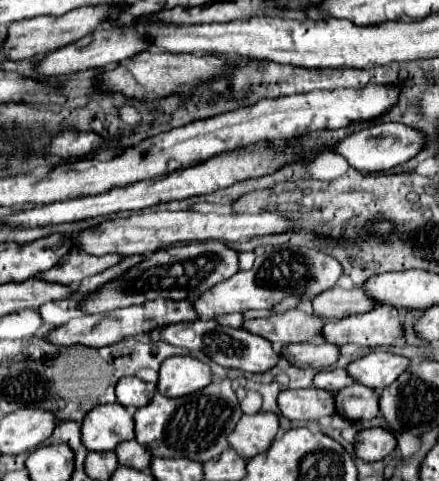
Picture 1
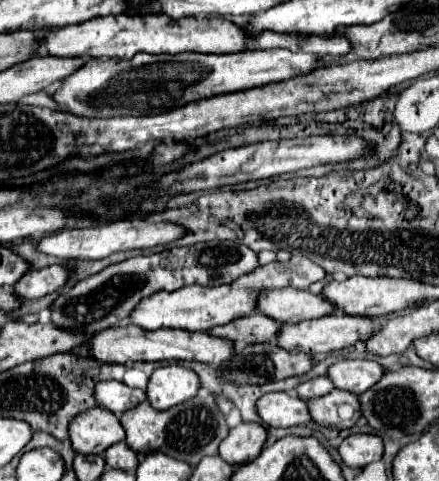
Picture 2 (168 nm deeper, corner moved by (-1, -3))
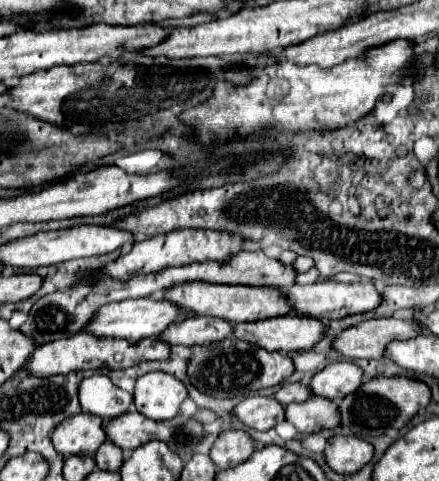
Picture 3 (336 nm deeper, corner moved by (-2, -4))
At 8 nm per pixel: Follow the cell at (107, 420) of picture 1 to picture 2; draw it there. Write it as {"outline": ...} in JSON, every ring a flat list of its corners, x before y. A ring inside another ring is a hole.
{"outline":[[102,407,78,413,70,423,70,441,76,453,104,453,110,445,124,441,120,419]]}

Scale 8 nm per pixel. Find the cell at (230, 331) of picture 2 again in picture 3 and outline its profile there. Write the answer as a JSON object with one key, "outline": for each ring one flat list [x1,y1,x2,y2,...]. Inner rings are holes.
{"outline":[[191,316,185,318,179,324,171,324,159,334,159,340,167,342,169,346,183,344,211,344,217,340,225,340,233,336,233,326,227,320,221,318,209,318,209,316]]}

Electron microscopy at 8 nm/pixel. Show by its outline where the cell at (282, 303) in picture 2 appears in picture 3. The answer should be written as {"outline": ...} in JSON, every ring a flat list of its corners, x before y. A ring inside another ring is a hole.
{"outline":[[195,280,195,282,175,284,167,290,163,290,161,298,191,312,191,314,223,318,223,320,229,320,233,324,293,314,291,304,287,304,285,296,281,296,279,290,275,292,273,288,257,288,257,286,227,286,227,284,213,284,213,282]]}

